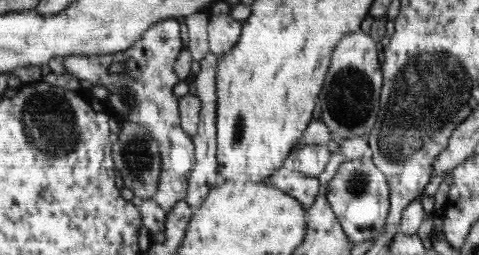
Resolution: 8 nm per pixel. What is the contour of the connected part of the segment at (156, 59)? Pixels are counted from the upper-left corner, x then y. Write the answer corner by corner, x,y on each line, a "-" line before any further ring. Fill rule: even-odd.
177,19
160,20
149,27
148,31
126,51
119,53
109,53
109,55
67,55
63,57
65,71
76,78
91,81
94,85
107,88
107,101
109,109
115,113
113,117
119,117
118,122
133,122
135,125
143,126
148,137
155,138
155,143
159,146
159,157
161,158
161,173
158,182
157,193
152,197
166,212
173,209
173,205
186,197
188,181
191,170
195,163
194,143
192,138
183,131
180,123
180,113
178,98
173,88
180,82
179,77
173,70
179,52
183,48
180,37
179,22
-
111,63
124,63
128,67
127,74
109,75
107,69

